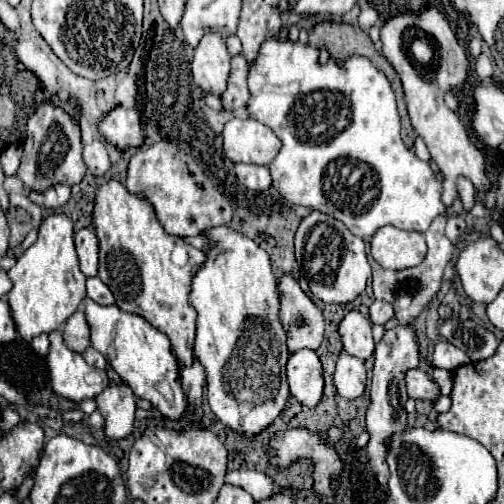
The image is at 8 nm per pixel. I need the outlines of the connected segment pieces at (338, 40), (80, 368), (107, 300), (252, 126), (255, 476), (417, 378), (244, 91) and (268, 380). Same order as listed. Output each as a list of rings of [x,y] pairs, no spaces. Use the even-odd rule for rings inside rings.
[[[321,22],[321,24],[317,24],[311,32],[309,32],[309,44],[313,46],[313,48],[327,48],[329,50],[329,54],[331,54],[331,58],[335,60],[335,62],[343,62],[343,60],[347,60],[347,58],[351,58],[351,56],[365,56],[365,58],[369,58],[371,60],[371,64],[379,70],[379,72],[383,72],[387,78],[389,78],[389,82],[391,82],[391,88],[393,88],[393,92],[395,92],[395,96],[397,96],[397,106],[399,106],[399,114],[401,114],[401,124],[403,124],[403,128],[401,128],[401,136],[403,136],[403,142],[405,142],[405,146],[409,148],[409,150],[413,150],[413,142],[415,142],[415,132],[413,132],[413,126],[411,126],[411,122],[409,122],[409,116],[407,116],[407,108],[405,108],[405,102],[403,102],[403,88],[401,88],[401,80],[399,80],[399,76],[397,76],[397,72],[395,72],[395,68],[385,60],[385,56],[381,56],[381,52],[373,46],[373,42],[369,40],[369,36],[367,36],[367,32],[363,32],[359,26],[349,26],[349,24],[335,24],[335,22]]]
[[[61,330],[49,334],[51,350],[47,366],[51,374],[51,386],[57,396],[73,402],[91,400],[101,394],[111,382],[104,370],[89,366],[81,354],[71,352],[61,336]]]
[[[97,276],[87,280],[87,296],[91,300],[97,300],[99,304],[115,304],[115,296],[107,288],[107,284],[103,284],[103,280]]]
[[[233,118],[225,124],[223,130],[223,150],[233,162],[267,166],[281,150],[281,140],[269,126],[253,118]]]
[[[257,470],[227,472],[225,482],[229,482],[229,484],[237,484],[237,486],[245,488],[245,490],[255,498],[255,502],[265,500],[265,498],[275,496],[275,494],[281,494],[281,492],[287,492],[285,486],[277,486],[273,478],[269,478],[267,474],[257,472]]]
[[[421,368],[407,370],[405,372],[405,384],[407,384],[407,394],[415,400],[435,402],[439,398],[439,386]]]
[[[237,54],[231,62],[231,76],[229,76],[229,88],[225,90],[223,108],[227,112],[237,112],[247,106],[249,100],[249,88],[247,88],[247,74],[249,74],[249,64],[243,54]]]
[[[231,226],[203,232],[211,240],[205,262],[191,280],[189,304],[197,312],[195,358],[207,374],[207,400],[215,416],[239,434],[259,434],[289,400],[285,364],[289,350],[279,322],[279,290],[269,254]]]

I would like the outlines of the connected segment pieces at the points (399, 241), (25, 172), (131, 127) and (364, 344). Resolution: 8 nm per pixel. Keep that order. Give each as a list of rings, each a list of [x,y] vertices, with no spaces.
[[[383,226],[371,240],[371,254],[383,268],[401,270],[421,264],[427,254],[427,244],[419,232]]]
[[[51,102],[41,104],[27,122],[27,140],[23,144],[21,166],[15,174],[27,192],[45,192],[55,184],[79,184],[85,176],[85,162],[81,158],[81,130],[73,118],[53,106]]]
[[[115,106],[99,120],[99,132],[107,142],[117,146],[119,150],[135,148],[143,144],[143,128],[141,118],[135,108]]]
[[[351,310],[349,314],[345,314],[345,318],[339,322],[339,336],[347,354],[359,360],[367,360],[373,356],[375,342],[371,334],[371,324],[359,310]]]

